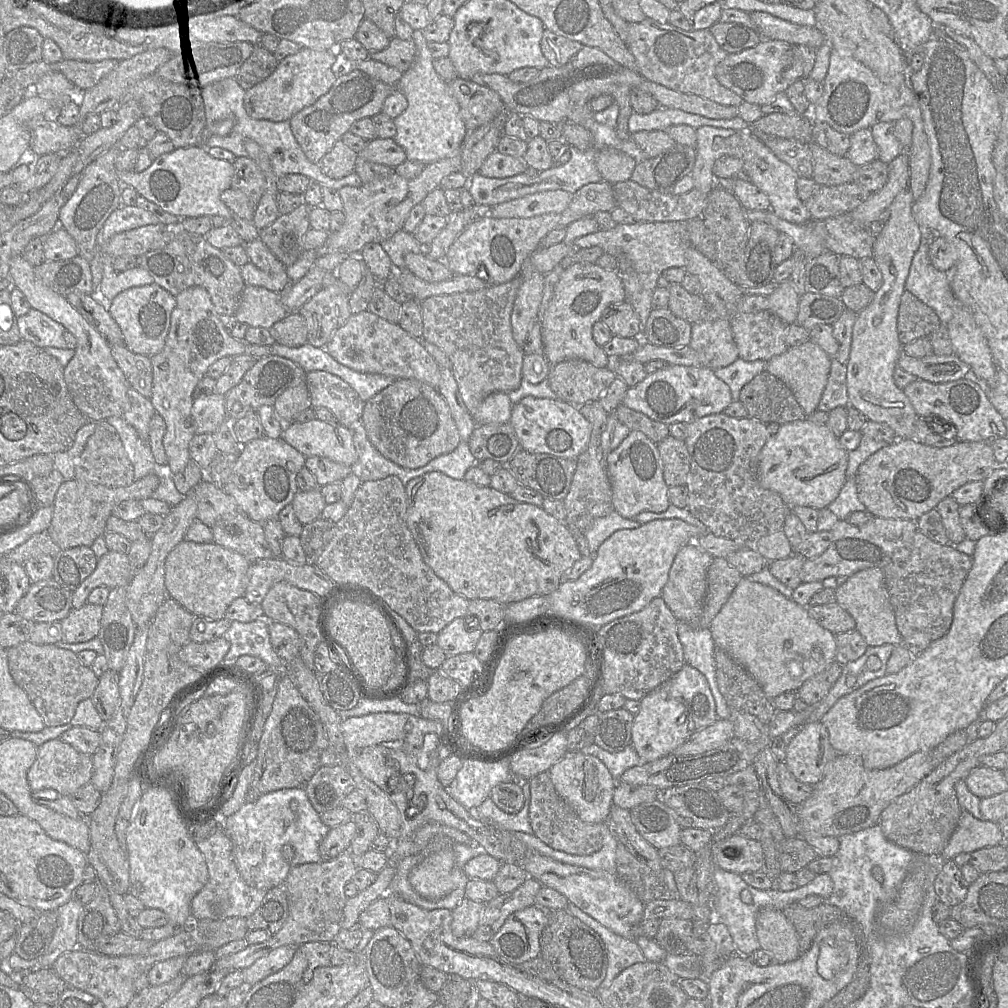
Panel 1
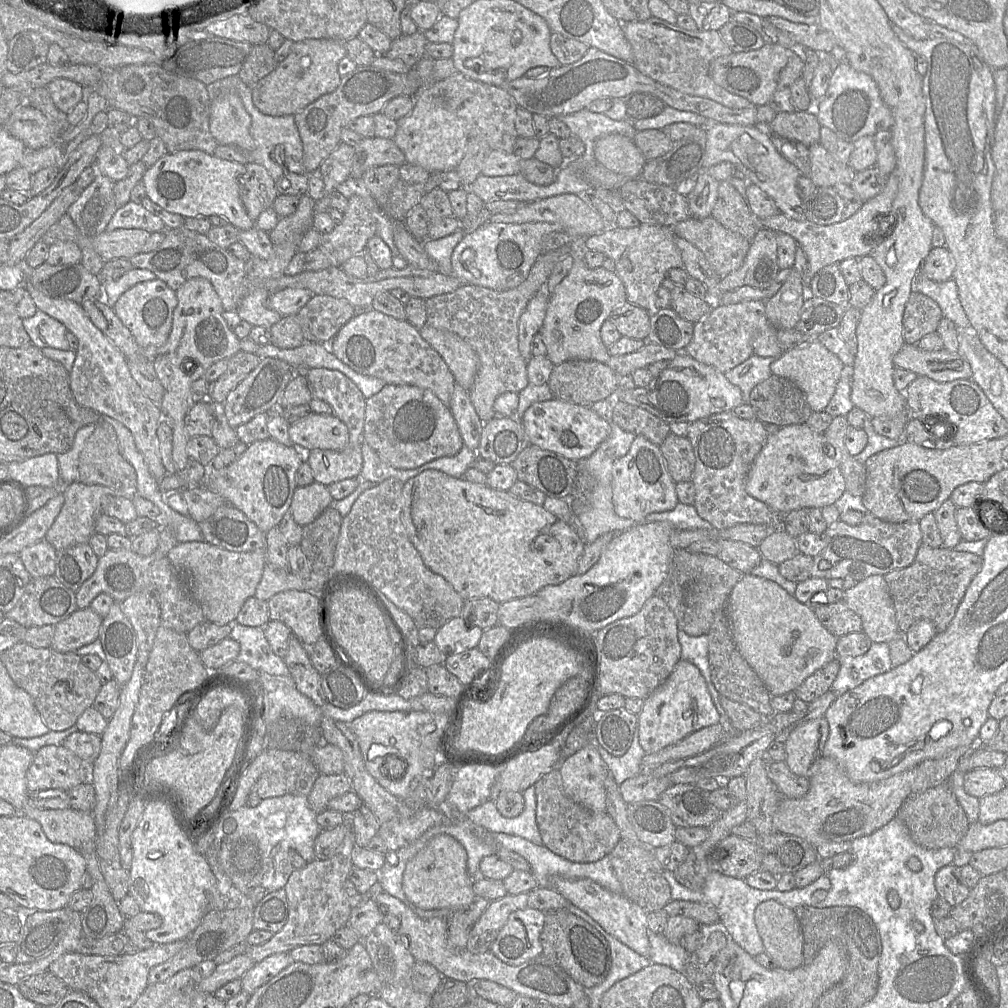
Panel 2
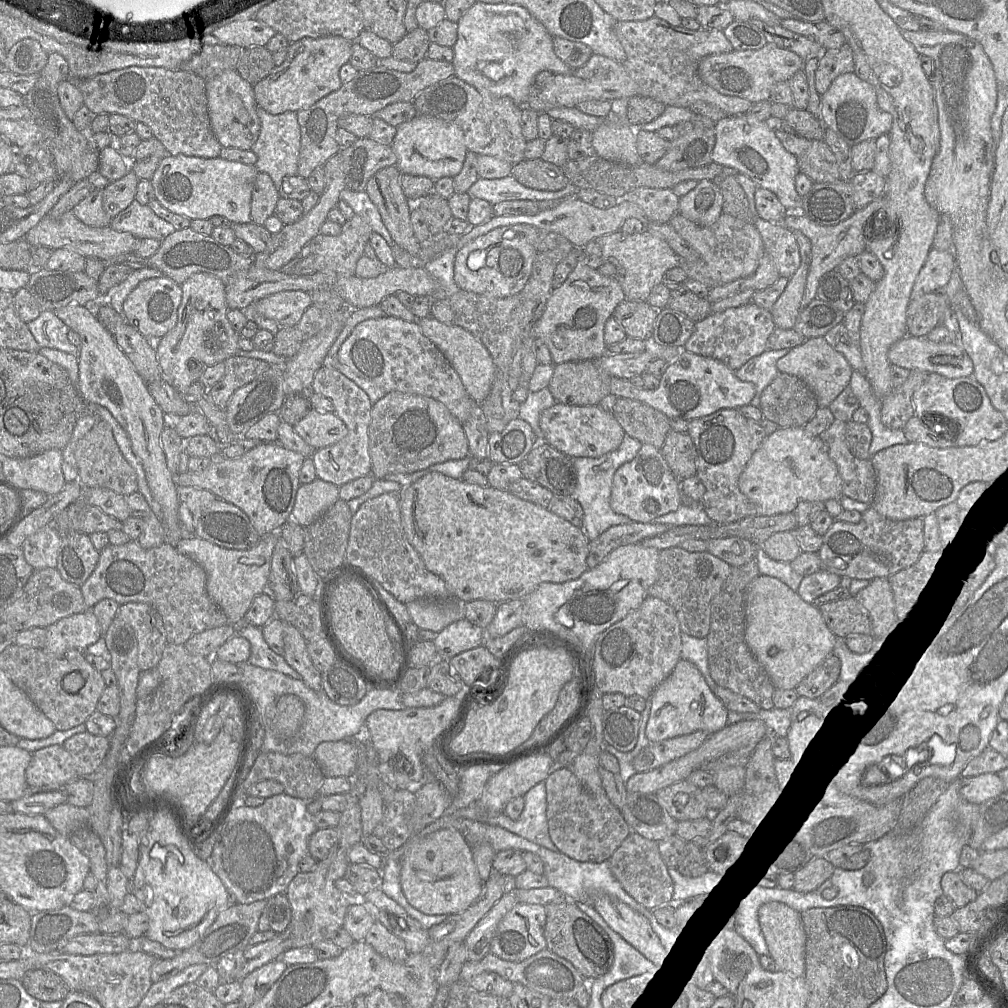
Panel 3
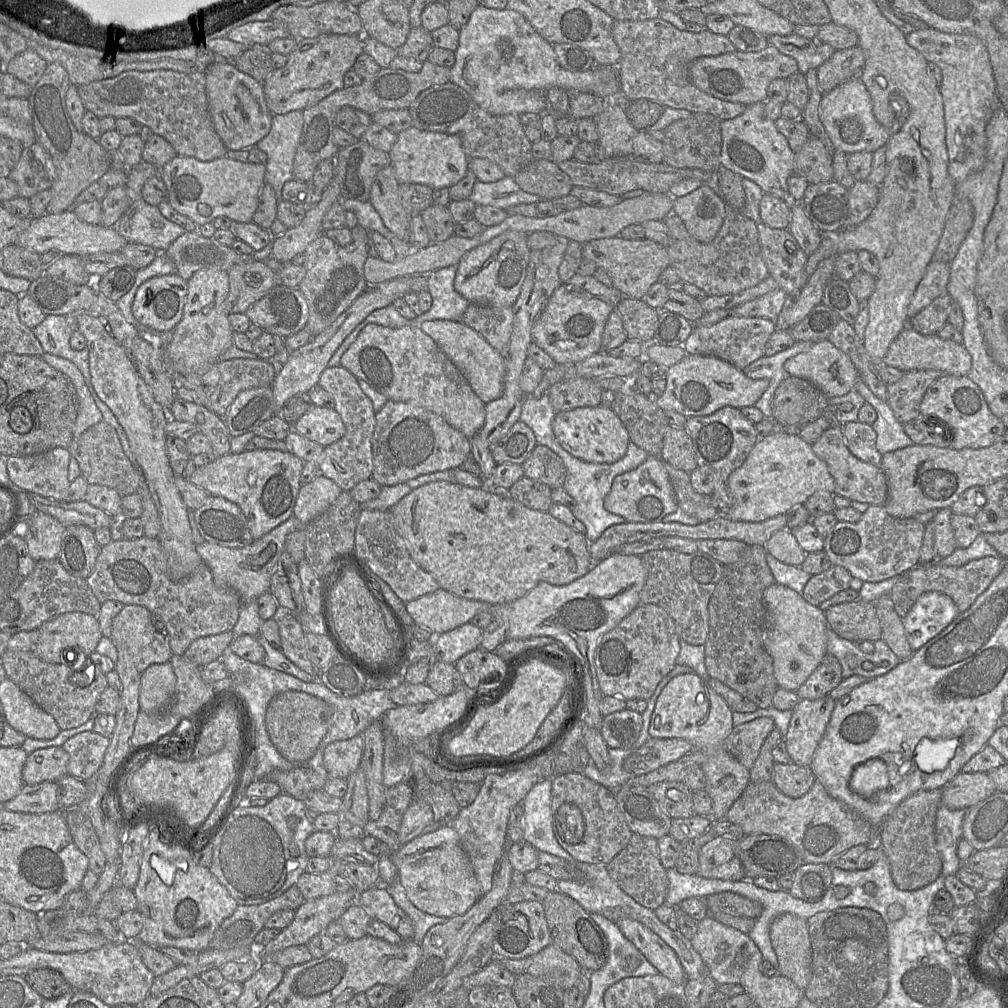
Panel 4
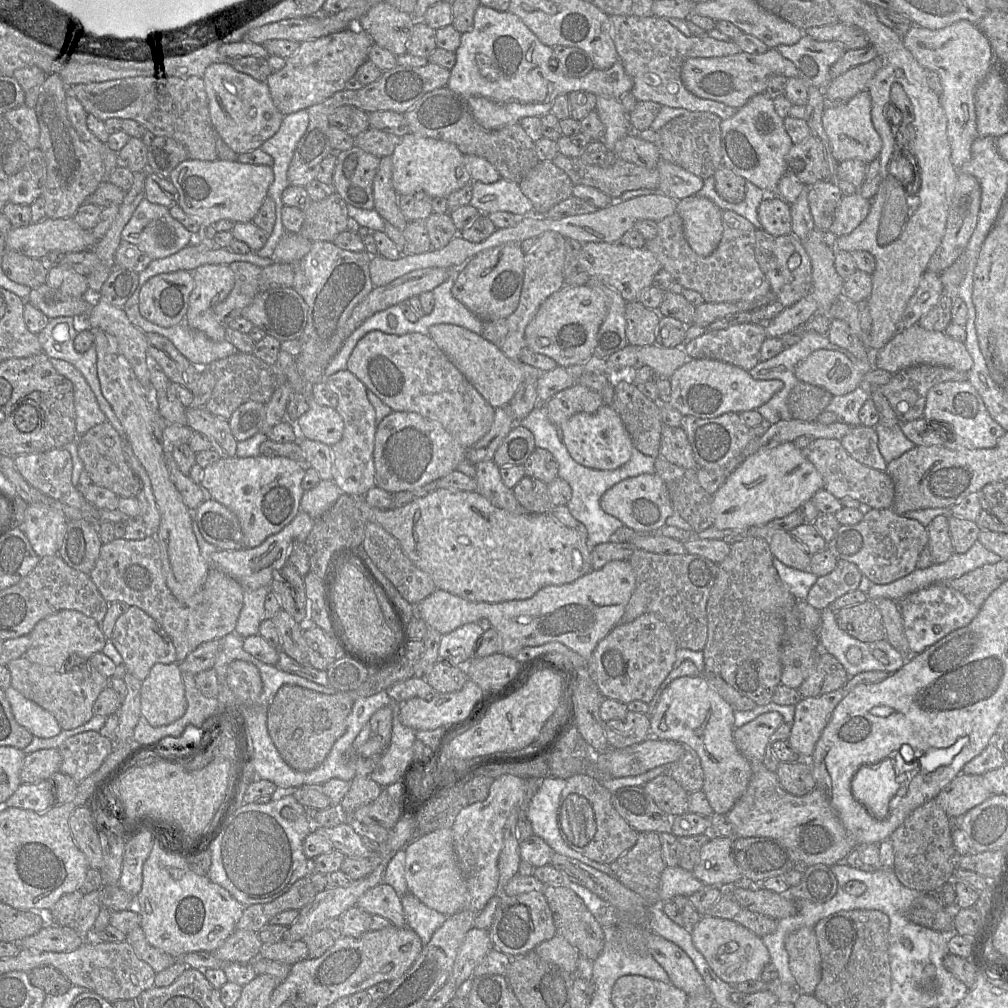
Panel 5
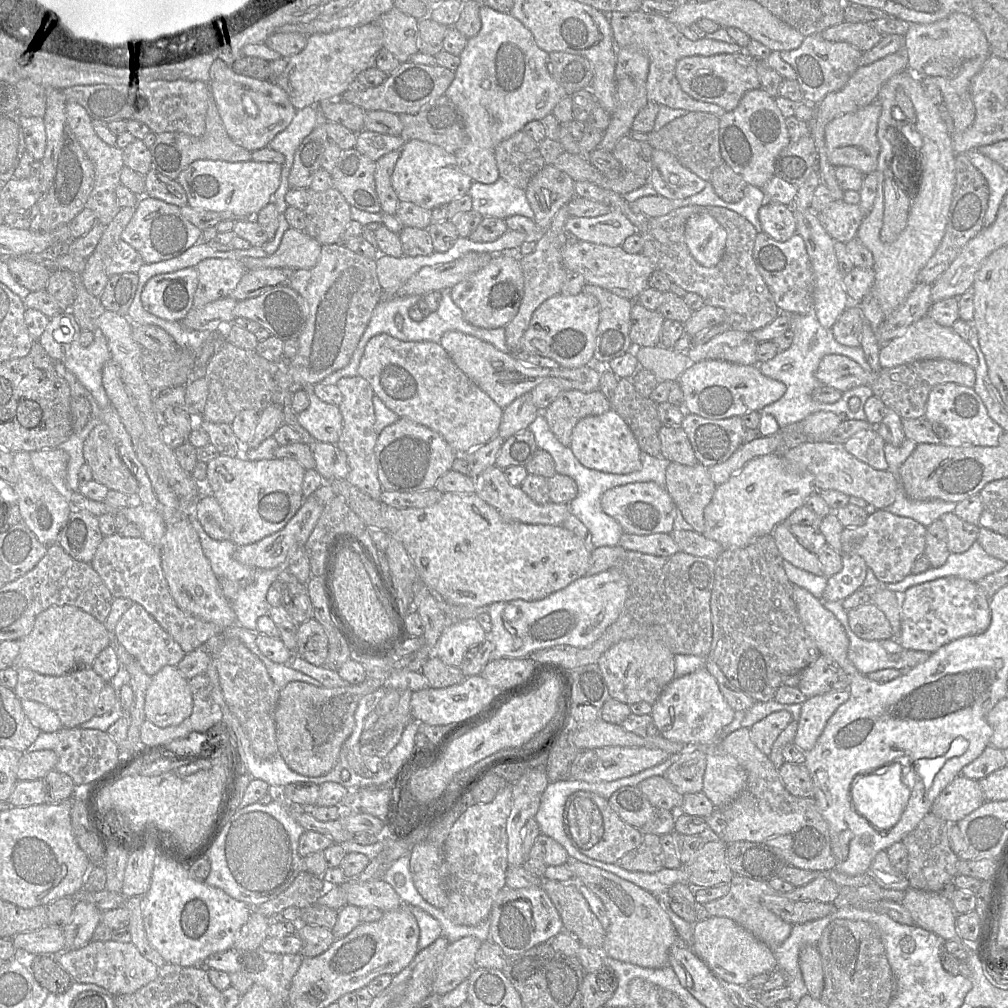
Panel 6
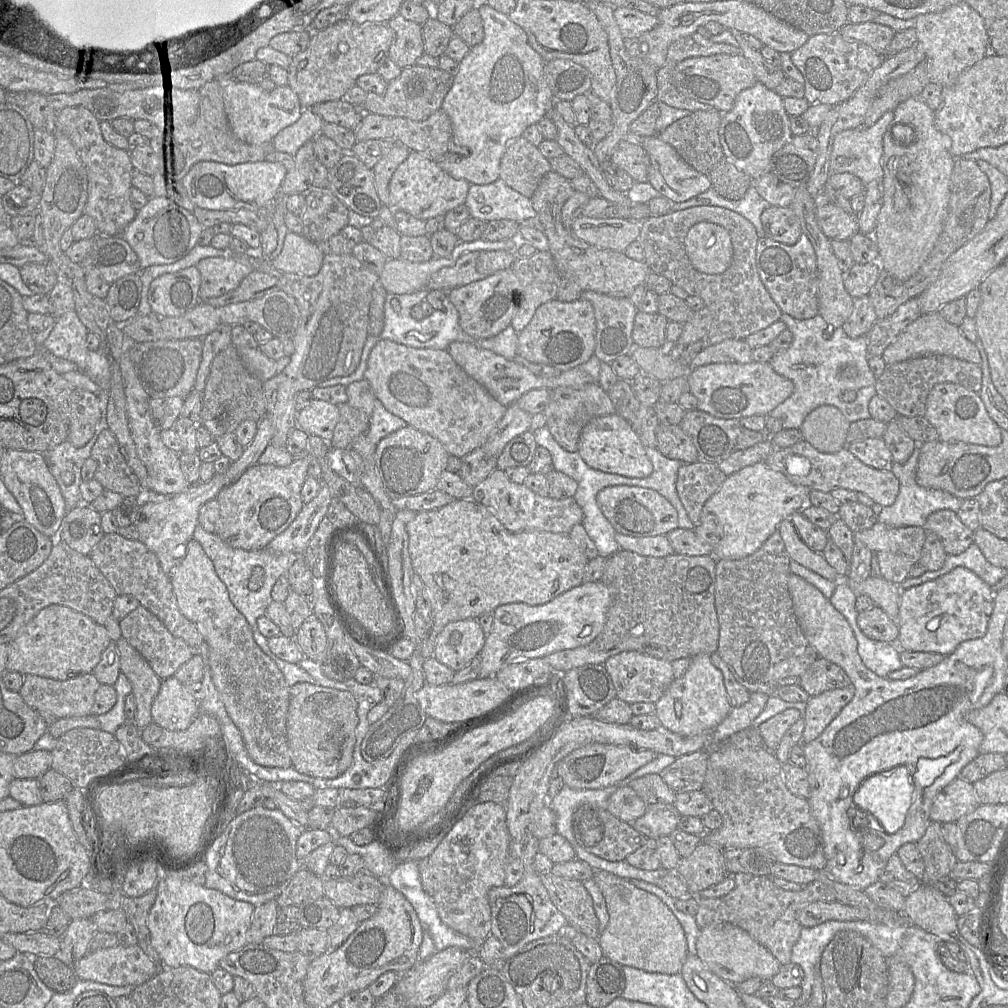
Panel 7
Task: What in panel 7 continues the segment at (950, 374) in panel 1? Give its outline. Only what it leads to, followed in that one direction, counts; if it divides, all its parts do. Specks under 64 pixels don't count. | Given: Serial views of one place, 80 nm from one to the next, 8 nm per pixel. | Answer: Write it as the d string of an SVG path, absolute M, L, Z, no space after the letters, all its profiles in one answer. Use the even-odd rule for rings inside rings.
M938 312L921 314L888 345L882 358L893 364L925 355L945 355L981 365L981 355L975 343L969 341L959 327L947 322Z

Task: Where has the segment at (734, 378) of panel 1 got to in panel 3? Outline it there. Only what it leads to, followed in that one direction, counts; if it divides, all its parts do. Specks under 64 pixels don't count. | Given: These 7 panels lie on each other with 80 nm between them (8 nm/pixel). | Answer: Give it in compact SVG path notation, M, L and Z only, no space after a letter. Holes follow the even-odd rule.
M790 349L765 350L762 354L753 357L741 368L734 371L736 377L744 382L752 382L756 387L756 393L750 405L758 407L763 390L779 374L776 367L777 361L785 356Z

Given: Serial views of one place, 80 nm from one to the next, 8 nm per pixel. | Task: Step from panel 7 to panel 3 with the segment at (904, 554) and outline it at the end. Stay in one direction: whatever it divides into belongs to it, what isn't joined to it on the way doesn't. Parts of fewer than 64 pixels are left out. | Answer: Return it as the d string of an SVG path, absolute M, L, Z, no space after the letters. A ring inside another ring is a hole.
M869 506L858 523L849 523L835 519L823 536L823 544L818 551L822 560L822 570L852 579L872 580L890 575L913 565L924 551L924 530L922 518L892 520L880 515Z

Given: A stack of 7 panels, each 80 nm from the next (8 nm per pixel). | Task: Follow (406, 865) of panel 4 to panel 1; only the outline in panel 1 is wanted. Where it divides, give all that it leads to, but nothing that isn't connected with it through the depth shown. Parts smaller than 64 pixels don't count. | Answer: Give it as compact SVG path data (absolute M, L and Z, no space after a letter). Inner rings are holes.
M442 848L431 853L409 873L413 889L427 899L439 899L453 890L451 872L454 853L451 848Z

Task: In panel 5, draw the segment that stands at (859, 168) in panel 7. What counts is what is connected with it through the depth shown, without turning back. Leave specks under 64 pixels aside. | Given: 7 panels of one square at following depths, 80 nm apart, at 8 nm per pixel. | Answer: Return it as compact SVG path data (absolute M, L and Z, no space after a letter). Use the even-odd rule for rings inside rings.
M867 90L859 92L845 103L827 106L822 114L822 125L838 163L857 159L869 164L879 157L882 140L872 123L871 97Z

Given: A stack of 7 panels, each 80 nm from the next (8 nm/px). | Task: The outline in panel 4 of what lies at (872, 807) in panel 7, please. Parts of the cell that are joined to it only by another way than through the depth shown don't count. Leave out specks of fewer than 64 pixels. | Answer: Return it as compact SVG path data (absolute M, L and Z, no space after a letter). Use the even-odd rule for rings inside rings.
M878 758L859 764L850 779L850 788L858 795L869 798L891 786L888 766Z

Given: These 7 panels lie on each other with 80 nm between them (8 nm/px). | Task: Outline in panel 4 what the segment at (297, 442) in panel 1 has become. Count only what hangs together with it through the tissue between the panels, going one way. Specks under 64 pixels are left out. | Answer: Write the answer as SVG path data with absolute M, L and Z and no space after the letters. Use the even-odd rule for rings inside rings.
M312 405L293 424L293 429L325 447L341 439L346 432L342 418L334 409L317 405Z

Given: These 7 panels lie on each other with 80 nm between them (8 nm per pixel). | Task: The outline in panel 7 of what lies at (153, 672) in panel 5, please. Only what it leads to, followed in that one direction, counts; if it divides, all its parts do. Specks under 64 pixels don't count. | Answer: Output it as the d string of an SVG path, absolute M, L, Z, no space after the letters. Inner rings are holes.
M174 676L162 680L152 704L152 721L171 731L186 730L200 711L200 703Z

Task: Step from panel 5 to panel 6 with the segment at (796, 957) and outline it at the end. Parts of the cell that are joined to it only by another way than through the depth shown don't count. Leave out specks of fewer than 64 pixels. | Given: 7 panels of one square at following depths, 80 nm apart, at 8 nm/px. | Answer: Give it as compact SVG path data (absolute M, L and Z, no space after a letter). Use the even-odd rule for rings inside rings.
M806 945L801 949L799 967L807 988L807 994L814 999L820 999L824 988L824 978L817 945Z

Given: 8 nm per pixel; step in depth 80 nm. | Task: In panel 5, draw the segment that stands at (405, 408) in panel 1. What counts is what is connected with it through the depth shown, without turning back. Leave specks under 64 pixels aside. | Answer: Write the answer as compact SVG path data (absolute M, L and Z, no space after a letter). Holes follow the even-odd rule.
M392 411L376 427L375 484L392 494L416 490L456 470L466 453L467 449L438 421L416 412Z

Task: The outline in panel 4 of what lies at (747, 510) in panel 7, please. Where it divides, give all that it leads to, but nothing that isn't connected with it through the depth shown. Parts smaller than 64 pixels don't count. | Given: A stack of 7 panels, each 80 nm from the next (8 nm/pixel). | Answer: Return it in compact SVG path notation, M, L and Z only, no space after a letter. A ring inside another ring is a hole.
M775 430L772 433L764 437L760 437L758 439L756 444L750 451L748 457L743 462L743 464L737 469L735 469L729 476L728 488L729 488L729 493L731 495L731 507L725 515L720 515L720 516L725 516L727 519L730 519L733 521L760 522L760 521L770 519L777 515L785 515L795 505L804 504L804 502L817 491L828 491L830 493L834 493L835 481L833 477L831 476L826 463L822 461L821 459L819 459L814 454L810 444L802 440L798 434L790 434L785 432L784 430Z

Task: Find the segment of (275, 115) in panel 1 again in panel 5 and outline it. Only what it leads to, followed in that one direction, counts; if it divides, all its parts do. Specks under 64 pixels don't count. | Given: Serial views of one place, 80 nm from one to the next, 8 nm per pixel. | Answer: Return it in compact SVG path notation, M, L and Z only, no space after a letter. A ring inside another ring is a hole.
M358 27L300 43L295 54L286 59L284 68L273 72L266 80L276 108L288 115L308 109L346 89L346 83L358 68L369 59L372 39Z

